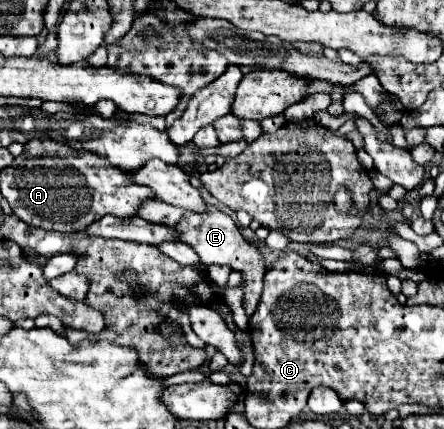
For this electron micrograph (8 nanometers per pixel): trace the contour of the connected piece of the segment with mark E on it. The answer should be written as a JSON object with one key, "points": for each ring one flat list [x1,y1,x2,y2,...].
{"points":[[158,199,144,203,140,207,138,215,144,217,146,221,174,227,180,233,180,241,188,243,200,255,204,265,220,263,220,265,228,265,234,271,240,271,242,279,244,279,244,311,246,311,248,317,254,313,258,299,260,299,260,293,262,293,262,277,266,273,266,259,256,245,252,245,250,241,246,241,240,235,238,227,234,225,234,219,230,215,226,215,224,211,220,211,214,205,208,205,206,213,194,213,194,211,186,211,186,209,180,209,180,207,166,205]]}

